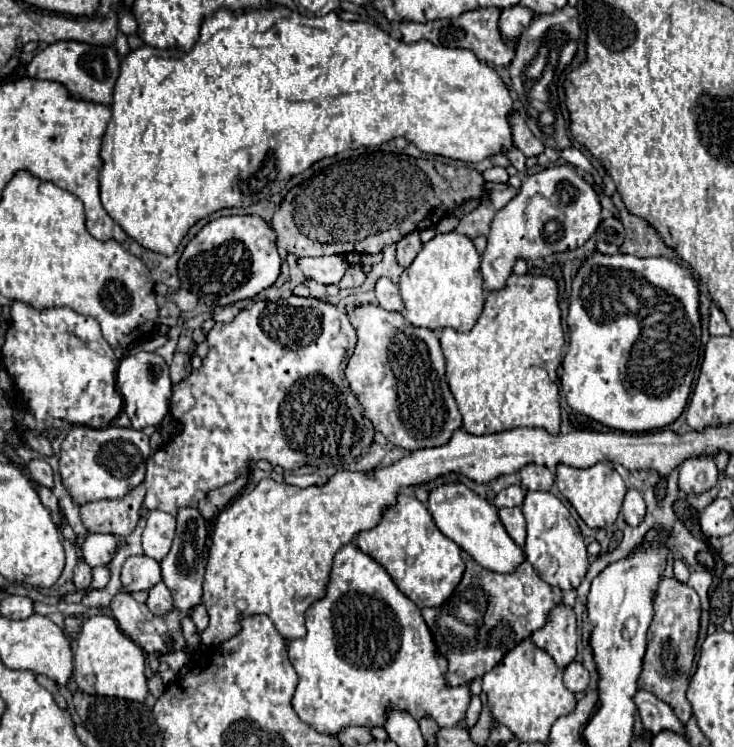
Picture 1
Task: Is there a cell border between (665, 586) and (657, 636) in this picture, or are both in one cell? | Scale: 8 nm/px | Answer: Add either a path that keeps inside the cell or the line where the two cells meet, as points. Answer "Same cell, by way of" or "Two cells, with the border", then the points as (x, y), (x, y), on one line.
Same cell, by way of (660, 611)

